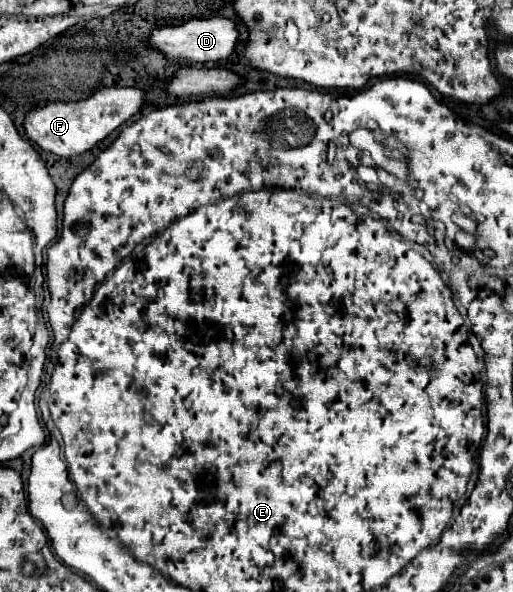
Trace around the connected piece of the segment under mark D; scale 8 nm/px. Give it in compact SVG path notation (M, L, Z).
M216 16L208 20L188 20L186 24L180 24L180 26L156 28L150 36L150 42L152 46L160 48L162 52L174 58L188 58L194 62L220 62L234 52L236 44L240 42L240 32L232 20Z

